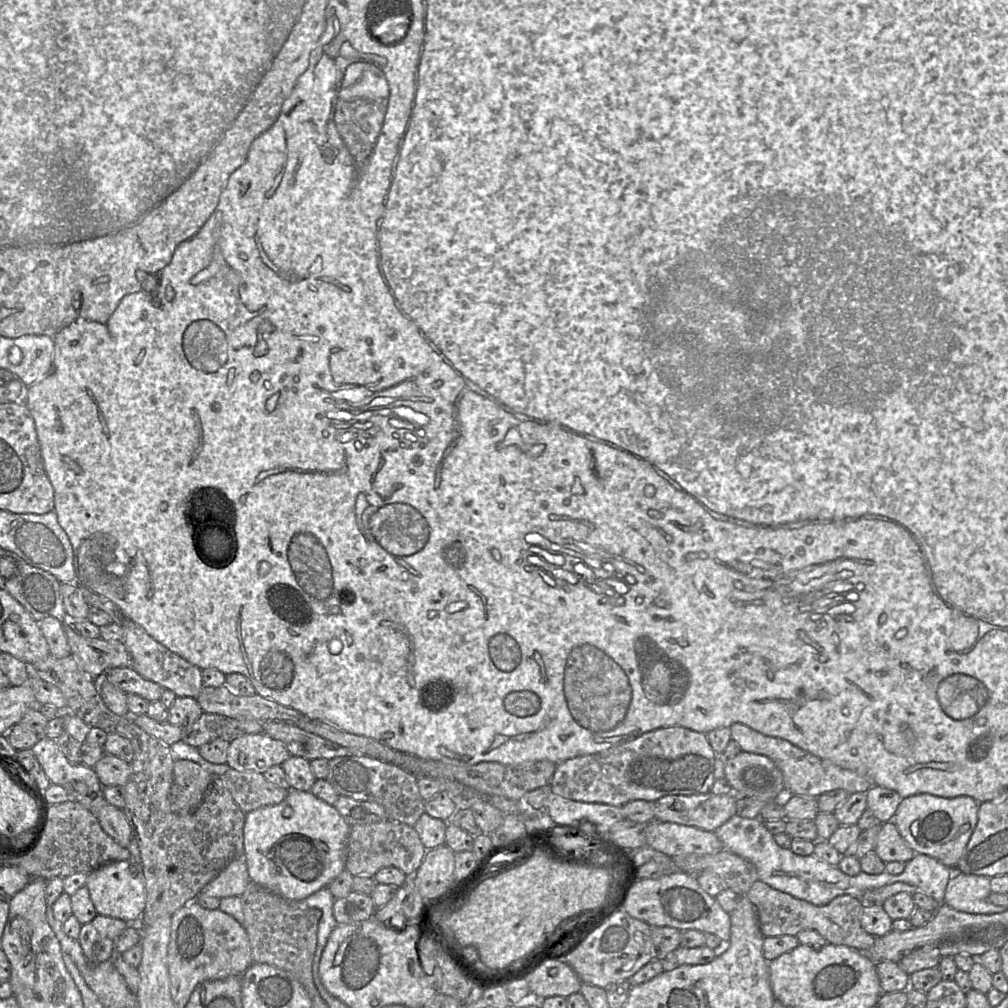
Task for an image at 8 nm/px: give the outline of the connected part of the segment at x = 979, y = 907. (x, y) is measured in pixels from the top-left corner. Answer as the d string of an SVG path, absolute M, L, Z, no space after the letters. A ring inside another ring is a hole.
M955 871L946 886L943 904L970 914L995 914L1007 908L988 901L990 878Z

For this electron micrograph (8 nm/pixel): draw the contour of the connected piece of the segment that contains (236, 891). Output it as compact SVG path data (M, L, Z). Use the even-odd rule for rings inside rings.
M245 854L232 860L211 882L199 893L219 899L241 896L250 883Z

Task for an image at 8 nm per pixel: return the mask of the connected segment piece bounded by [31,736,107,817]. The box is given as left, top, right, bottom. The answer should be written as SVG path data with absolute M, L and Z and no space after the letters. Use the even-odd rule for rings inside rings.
M46 736L39 737L31 750L51 784L64 787L70 799L81 803L97 817L98 810L107 801L94 768L71 763L55 740Z

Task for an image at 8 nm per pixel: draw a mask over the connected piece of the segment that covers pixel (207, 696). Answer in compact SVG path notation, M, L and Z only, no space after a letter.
M226 684L219 687L204 685L196 700L205 713L235 719L293 721L303 715L294 708L283 706L257 693L252 696L242 696Z

